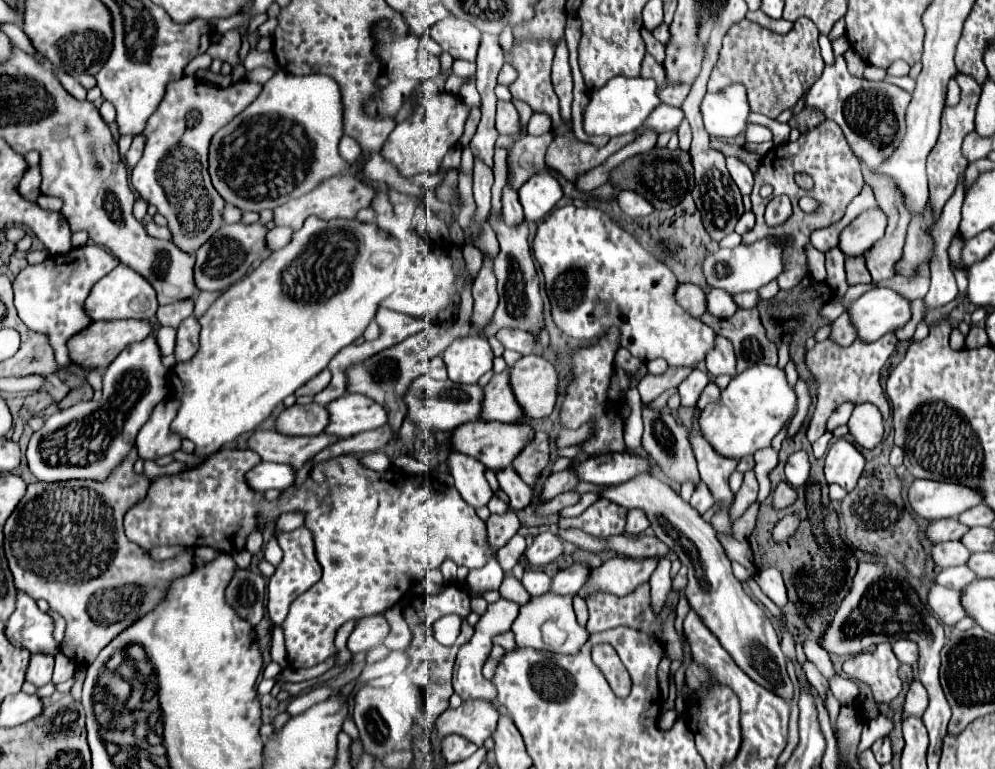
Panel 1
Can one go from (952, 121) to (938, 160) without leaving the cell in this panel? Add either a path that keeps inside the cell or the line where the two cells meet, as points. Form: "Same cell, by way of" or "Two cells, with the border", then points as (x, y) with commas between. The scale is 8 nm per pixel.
Same cell, by way of (953, 144)

